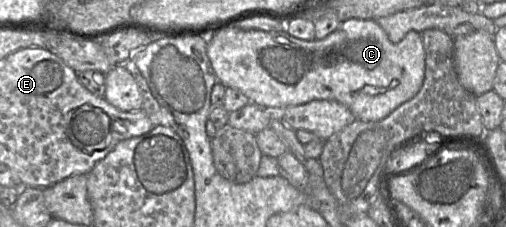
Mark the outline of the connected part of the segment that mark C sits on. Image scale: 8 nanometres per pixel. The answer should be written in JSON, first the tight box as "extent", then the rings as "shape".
{"extent":[207,18,425,122],"shape":[[[351,18],[341,22],[339,27],[323,39],[301,40],[286,31],[243,30],[236,26],[220,30],[208,36],[207,55],[217,77],[217,81],[226,88],[232,87],[242,91],[250,100],[261,107],[272,111],[281,111],[289,106],[305,104],[313,100],[333,100],[346,106],[355,116],[364,122],[379,121],[391,114],[397,107],[412,99],[421,89],[425,78],[425,50],[422,36],[416,30],[410,30],[403,39],[393,43],[383,28],[372,19]]]}

